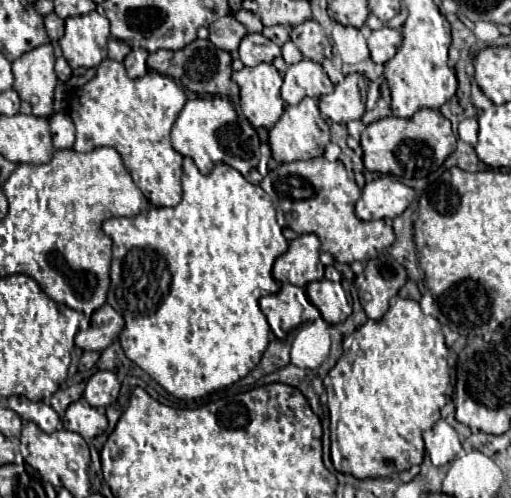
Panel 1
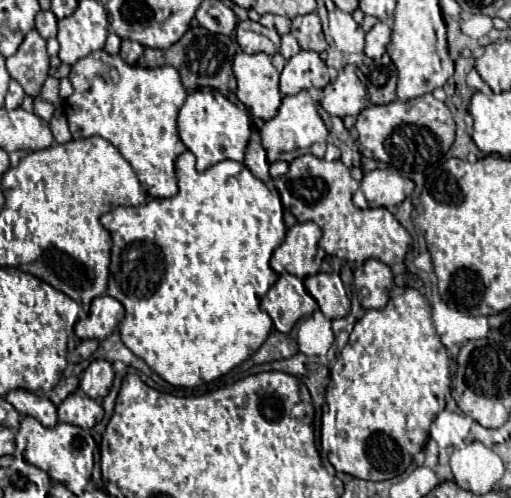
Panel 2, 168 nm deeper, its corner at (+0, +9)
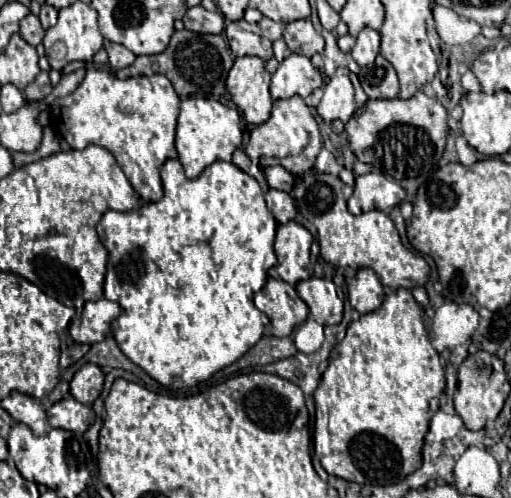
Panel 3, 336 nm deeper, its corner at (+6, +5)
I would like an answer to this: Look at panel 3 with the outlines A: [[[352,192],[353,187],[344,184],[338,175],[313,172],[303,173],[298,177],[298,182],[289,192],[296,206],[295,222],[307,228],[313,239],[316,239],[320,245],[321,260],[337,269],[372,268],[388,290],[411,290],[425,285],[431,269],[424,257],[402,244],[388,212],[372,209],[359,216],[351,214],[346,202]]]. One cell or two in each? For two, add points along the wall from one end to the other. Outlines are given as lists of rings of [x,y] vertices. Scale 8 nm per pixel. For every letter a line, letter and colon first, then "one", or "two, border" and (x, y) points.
A: one

